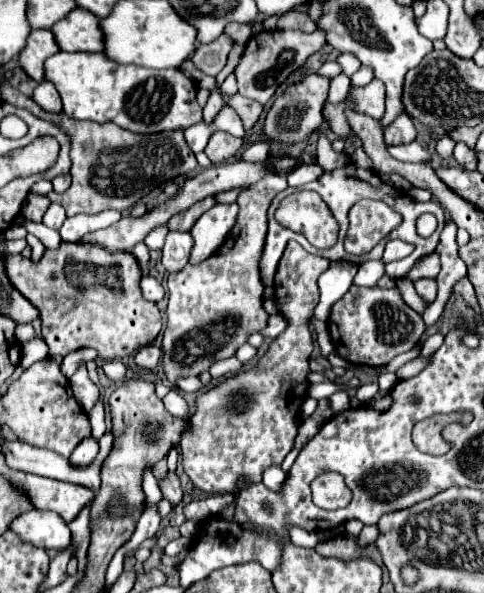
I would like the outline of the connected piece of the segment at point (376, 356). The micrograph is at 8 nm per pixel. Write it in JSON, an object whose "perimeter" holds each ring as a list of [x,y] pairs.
{"perimeter":[[[352,285],[350,291],[332,307],[328,319],[328,331],[336,341],[338,355],[350,363],[366,363],[374,367],[388,365],[396,355],[414,349],[424,335],[424,329],[426,325],[422,317],[402,301],[398,287],[378,289]]]}

